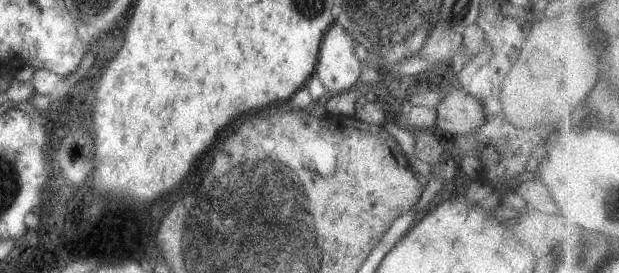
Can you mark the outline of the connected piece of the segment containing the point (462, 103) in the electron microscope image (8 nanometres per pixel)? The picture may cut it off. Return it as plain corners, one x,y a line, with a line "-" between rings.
457,87
436,106
438,134
450,133
458,138
480,129
486,123
482,101
472,97
466,89

